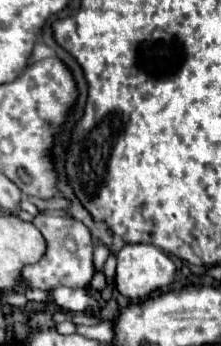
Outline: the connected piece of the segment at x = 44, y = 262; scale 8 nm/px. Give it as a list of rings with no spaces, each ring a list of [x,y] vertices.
[[[37,214],[33,224],[41,230],[41,234],[47,240],[47,254],[33,266],[23,268],[23,282],[27,282],[33,288],[41,290],[53,290],[59,286],[71,286],[71,288],[85,288],[89,286],[95,266],[93,266],[93,240],[89,228],[69,216],[53,216],[53,214]]]

